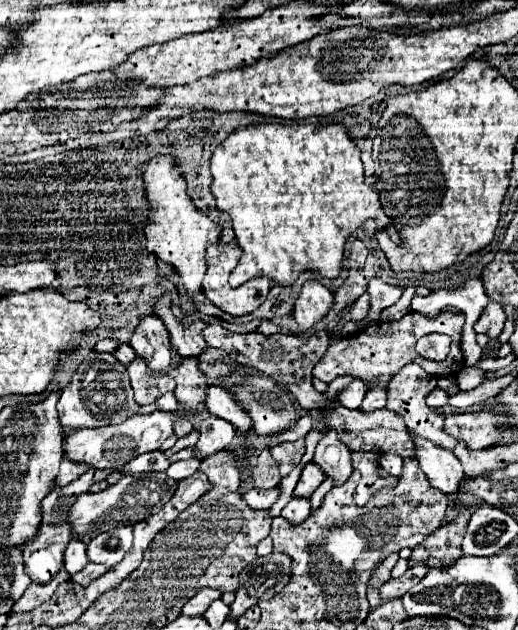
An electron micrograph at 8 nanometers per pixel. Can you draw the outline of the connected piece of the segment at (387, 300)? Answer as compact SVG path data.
M372 277L368 283L368 293L372 297L370 301L370 313L366 321L360 321L360 325L368 325L368 323L376 323L380 319L380 311L390 307L392 303L396 303L402 295L404 287L400 285L388 285L378 277Z

